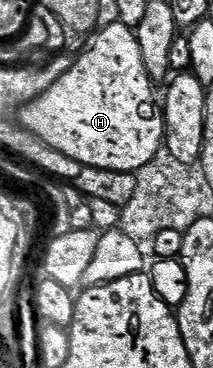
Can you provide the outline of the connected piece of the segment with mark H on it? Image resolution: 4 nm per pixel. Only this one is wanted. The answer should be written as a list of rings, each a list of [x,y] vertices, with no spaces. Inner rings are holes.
[[[119,22],[106,24],[50,90],[19,109],[18,123],[85,168],[137,173],[161,155],[164,113],[158,110],[158,92],[146,74],[135,31]]]

